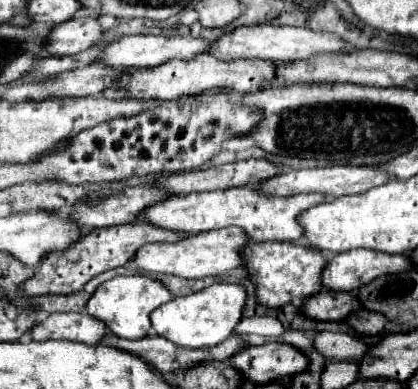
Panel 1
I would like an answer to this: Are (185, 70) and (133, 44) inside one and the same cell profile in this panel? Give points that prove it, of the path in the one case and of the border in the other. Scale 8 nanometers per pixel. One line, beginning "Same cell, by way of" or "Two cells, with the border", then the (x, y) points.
Two cells, with the border (141, 69), (154, 69), (160, 64), (171, 62), (176, 58), (189, 60), (200, 54), (208, 54)

